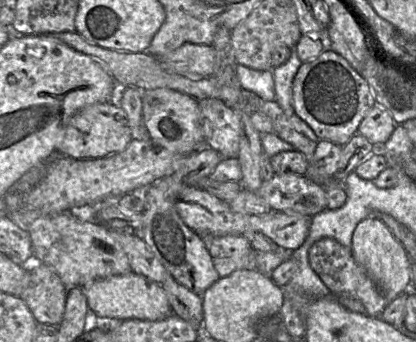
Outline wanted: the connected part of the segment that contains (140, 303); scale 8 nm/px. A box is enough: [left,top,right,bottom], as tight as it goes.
[82,271,172,321]

